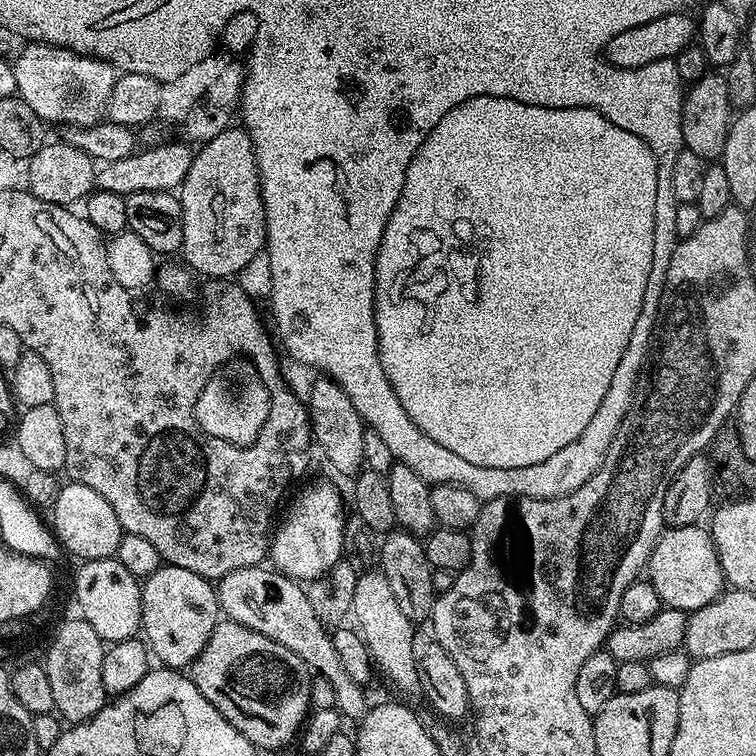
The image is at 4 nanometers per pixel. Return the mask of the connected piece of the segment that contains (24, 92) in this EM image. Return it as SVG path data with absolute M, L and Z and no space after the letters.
M25 43L25 48L11 61L16 91L39 120L49 125L88 128L105 119L110 90L118 75L106 60L66 50L59 44Z

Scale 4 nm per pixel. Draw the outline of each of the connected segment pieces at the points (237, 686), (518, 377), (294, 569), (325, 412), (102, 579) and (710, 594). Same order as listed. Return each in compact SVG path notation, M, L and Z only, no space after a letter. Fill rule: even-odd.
M227 618L221 619L212 636L206 642L202 654L190 665L190 675L194 686L238 730L257 750L264 748L284 748L292 739L301 735L305 721L309 717L311 705L310 669L307 664L294 654L294 650L286 650L286 646L278 646L266 634L258 634L246 626Z
M478 94L469 100L462 100L458 106L450 110L428 132L428 137L421 140L420 149L412 155L412 164L404 171L402 194L397 196L394 210L389 212L386 226L380 233L380 245L374 253L374 331L377 338L377 352L380 359L380 370L388 379L388 386L396 395L396 403L404 407L404 413L418 426L421 436L432 438L438 446L446 446L450 454L458 454L462 462L474 462L476 468L532 468L538 462L546 462L562 450L562 446L570 446L580 437L582 430L590 426L590 418L594 418L605 407L604 400L613 389L608 381L613 379L613 369L618 360L625 355L626 342L633 333L634 322L641 313L640 298L645 293L646 278L651 264L651 235L653 233L652 205L658 198L658 178L662 164L650 146L636 132L622 130L620 124L612 121L611 115L594 108L543 108L531 102L514 98L498 98L491 94Z
M312 484L296 496L284 521L277 523L270 540L270 564L275 571L297 582L326 575L342 560L346 511L340 492L332 484ZM272 560L272 561L271 561Z
M323 374L315 377L312 389L306 395L308 421L312 423L312 439L320 447L328 464L340 476L352 478L365 467L363 458L363 434L366 429L363 418L358 414L356 404L350 402L346 390Z
M114 558L85 560L79 567L74 572L75 592L81 607L79 615L90 622L90 626L94 626L94 634L98 634L105 642L133 639L142 628L141 581Z
M700 524L665 527L648 559L646 576L654 590L658 590L661 605L689 614L714 602L726 588L724 571L718 562L711 531Z

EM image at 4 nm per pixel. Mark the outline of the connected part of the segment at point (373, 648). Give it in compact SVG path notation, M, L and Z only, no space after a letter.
M368 570L358 576L350 611L351 621L354 620L353 625L363 638L377 671L381 671L396 687L417 691L418 672L412 651L414 626L399 609L398 602L391 593L390 584L382 572Z

